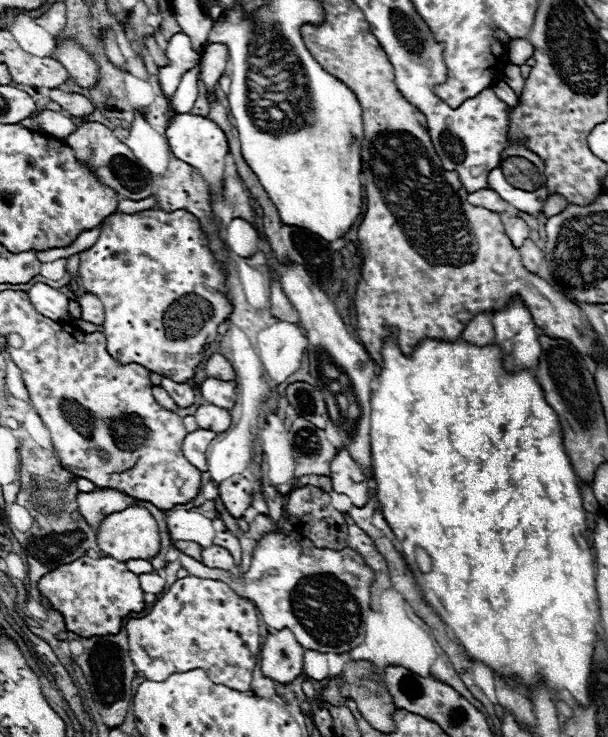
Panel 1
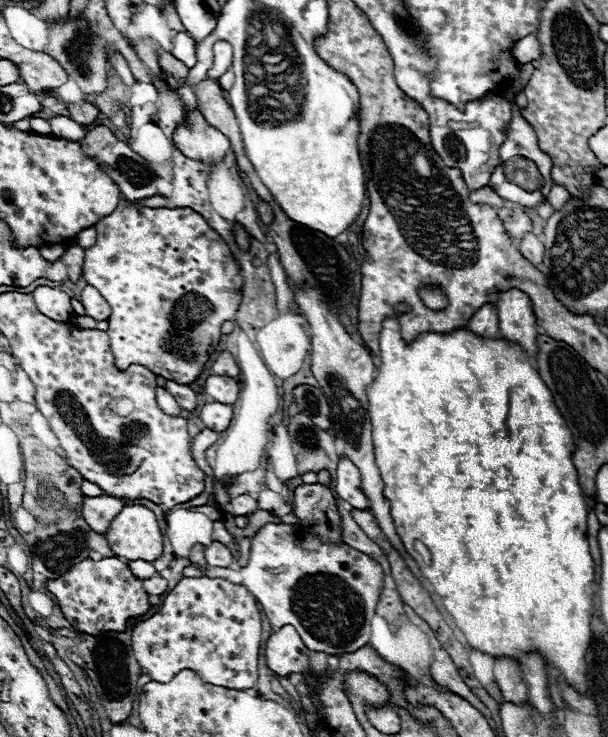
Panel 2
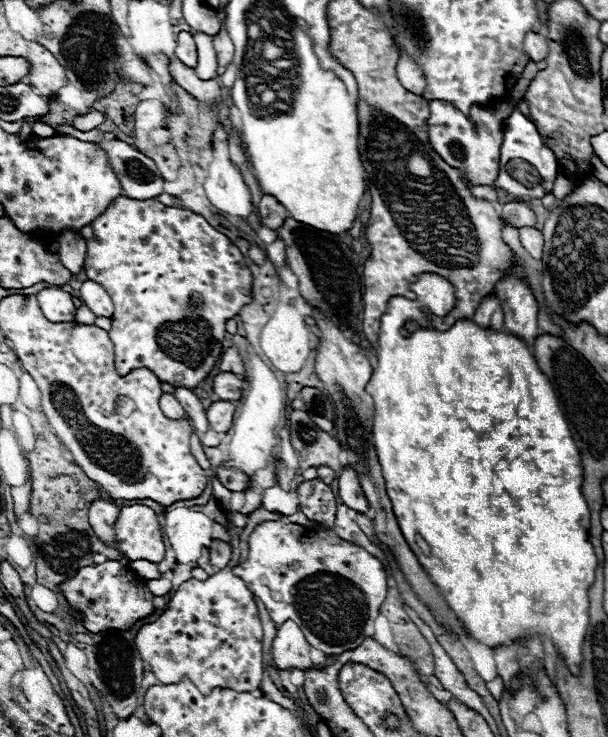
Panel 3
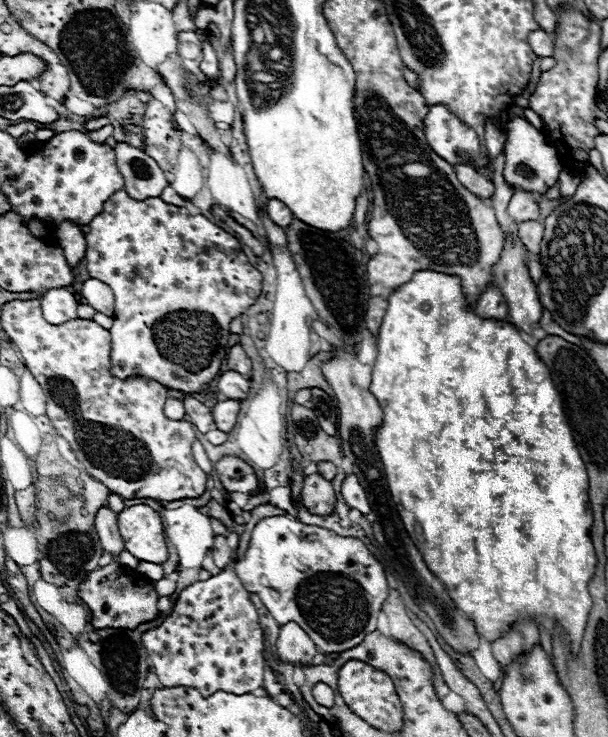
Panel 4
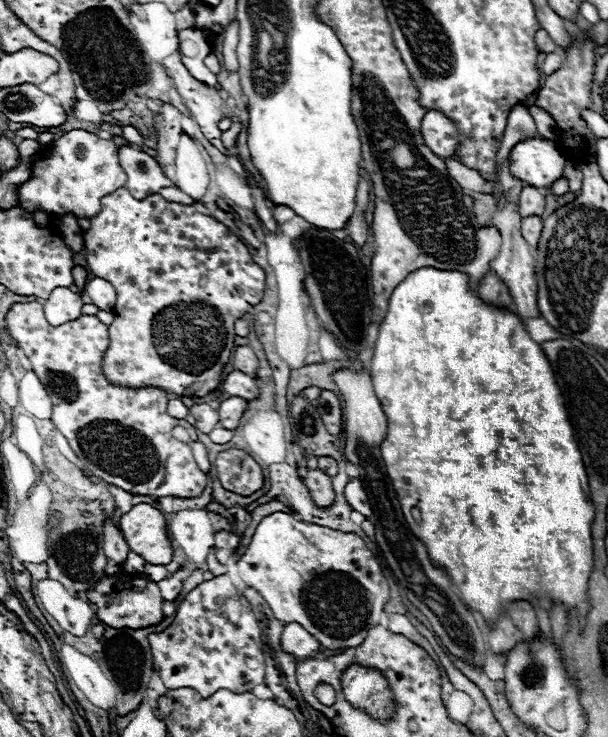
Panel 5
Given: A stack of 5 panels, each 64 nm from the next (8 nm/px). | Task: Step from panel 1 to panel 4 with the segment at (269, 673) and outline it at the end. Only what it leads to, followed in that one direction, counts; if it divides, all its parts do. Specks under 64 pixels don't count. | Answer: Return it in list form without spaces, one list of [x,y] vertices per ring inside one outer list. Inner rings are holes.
[[[288,622],[280,628],[280,636],[276,640],[276,654],[280,656],[280,660],[288,660],[288,664],[304,666],[312,664],[316,646],[296,622]]]

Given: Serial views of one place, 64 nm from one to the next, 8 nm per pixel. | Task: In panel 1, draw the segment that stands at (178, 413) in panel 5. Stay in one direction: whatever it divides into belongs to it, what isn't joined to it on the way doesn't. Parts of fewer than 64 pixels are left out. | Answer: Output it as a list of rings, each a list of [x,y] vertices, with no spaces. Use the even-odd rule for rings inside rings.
[[[154,386],[154,388],[152,388],[152,394],[154,394],[156,402],[158,402],[162,408],[166,408],[166,410],[176,410],[176,402],[168,396],[168,392],[166,392],[164,388]]]

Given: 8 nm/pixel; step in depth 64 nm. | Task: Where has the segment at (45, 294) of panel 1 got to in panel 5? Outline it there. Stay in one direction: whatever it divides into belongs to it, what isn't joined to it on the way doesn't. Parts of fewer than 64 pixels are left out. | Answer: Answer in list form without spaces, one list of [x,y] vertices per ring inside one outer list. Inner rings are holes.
[[[56,288],[44,302],[44,314],[52,326],[60,326],[64,322],[80,318],[82,306],[84,302],[80,294],[72,292],[70,288]]]

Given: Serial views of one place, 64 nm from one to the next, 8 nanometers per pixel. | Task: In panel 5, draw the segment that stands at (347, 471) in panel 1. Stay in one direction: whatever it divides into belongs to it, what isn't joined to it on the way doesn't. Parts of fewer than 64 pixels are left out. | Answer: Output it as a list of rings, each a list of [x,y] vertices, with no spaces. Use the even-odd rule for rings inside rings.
[[[352,478],[346,488],[344,488],[344,498],[348,500],[348,504],[358,510],[360,514],[364,516],[372,516],[372,508],[370,508],[370,502],[368,502],[368,494],[362,486],[362,482],[358,478]]]

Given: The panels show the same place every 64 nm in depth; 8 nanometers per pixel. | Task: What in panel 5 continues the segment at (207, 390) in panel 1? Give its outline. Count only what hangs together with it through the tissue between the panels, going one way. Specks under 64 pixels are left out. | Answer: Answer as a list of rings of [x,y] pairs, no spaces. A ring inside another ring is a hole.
[[[232,370],[226,374],[226,378],[222,380],[222,390],[226,392],[226,396],[244,396],[246,400],[258,396],[256,378],[248,376],[240,370]]]

